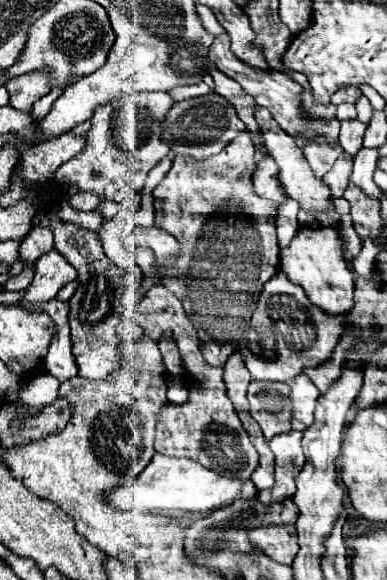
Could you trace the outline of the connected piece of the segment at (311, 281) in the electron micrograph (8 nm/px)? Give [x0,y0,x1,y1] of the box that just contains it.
[280,227,354,315]

